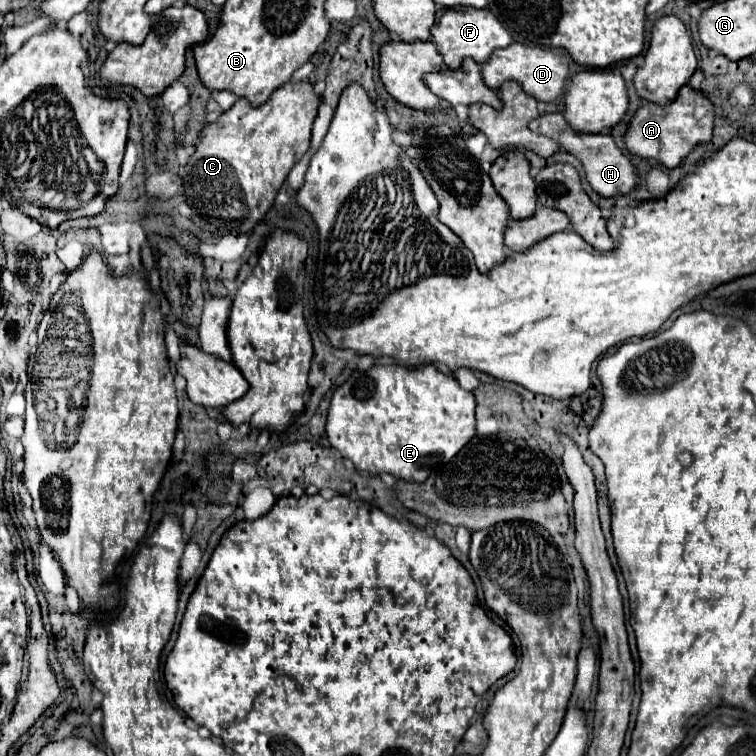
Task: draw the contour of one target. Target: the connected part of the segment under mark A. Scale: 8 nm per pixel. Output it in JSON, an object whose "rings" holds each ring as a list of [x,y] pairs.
{"rings":[[[684,85],[676,99],[660,107],[656,103],[642,105],[634,117],[628,123],[628,129],[624,133],[624,145],[626,149],[642,159],[656,159],[660,165],[672,169],[678,167],[680,161],[698,145],[712,139],[712,123],[714,119],[714,107],[712,103],[696,89]]]}

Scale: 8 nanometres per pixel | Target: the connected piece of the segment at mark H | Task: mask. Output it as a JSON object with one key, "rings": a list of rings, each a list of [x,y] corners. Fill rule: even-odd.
{"rings":[[[546,113],[546,115],[540,115],[536,119],[532,119],[528,123],[528,127],[534,131],[534,133],[540,133],[540,135],[546,135],[554,141],[558,141],[558,145],[572,153],[582,165],[584,165],[584,171],[586,171],[586,181],[590,183],[590,187],[602,195],[602,197],[614,197],[614,195],[628,195],[634,187],[636,187],[636,169],[632,165],[632,161],[622,155],[622,151],[616,147],[614,139],[608,135],[608,133],[580,133],[580,131],[574,131],[566,121],[564,121],[564,115],[562,113]]]}

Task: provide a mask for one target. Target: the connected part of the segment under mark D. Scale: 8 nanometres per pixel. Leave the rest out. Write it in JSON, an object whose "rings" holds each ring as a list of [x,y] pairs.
{"rings":[[[512,43],[508,47],[496,49],[496,53],[492,53],[488,63],[482,65],[482,77],[490,89],[498,89],[500,83],[504,83],[508,79],[518,81],[528,95],[536,97],[538,101],[550,103],[550,101],[556,101],[564,91],[564,83],[568,77],[568,61],[562,53],[552,51],[552,49]]]}

